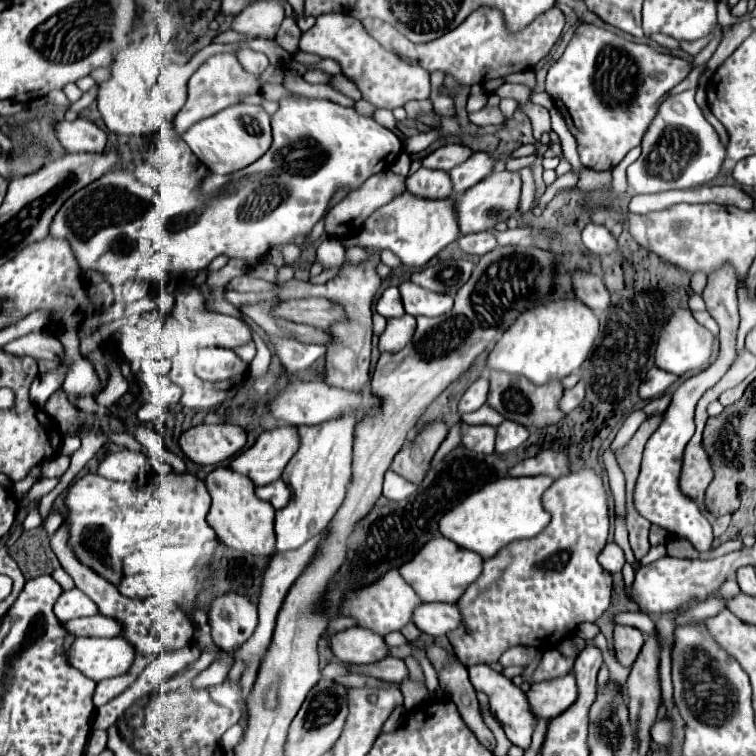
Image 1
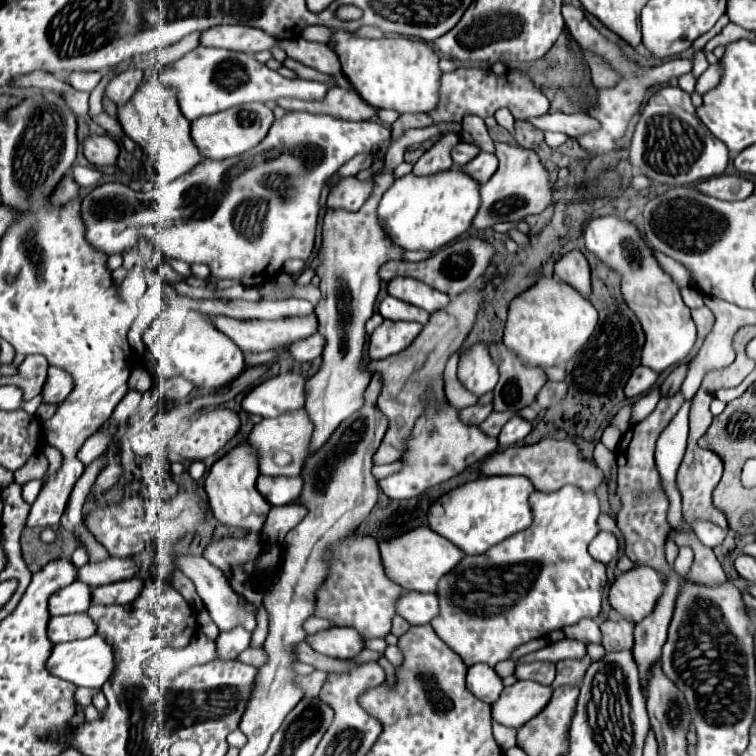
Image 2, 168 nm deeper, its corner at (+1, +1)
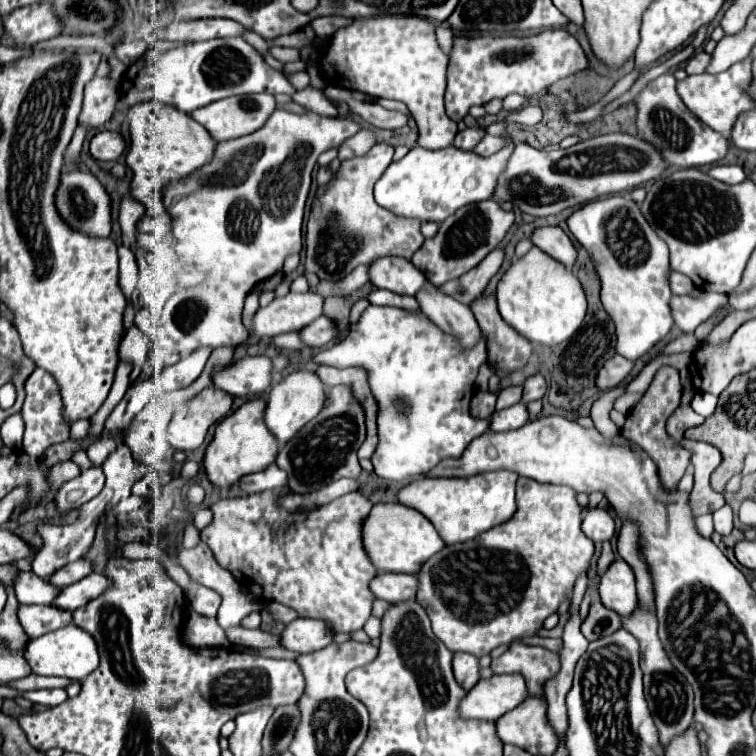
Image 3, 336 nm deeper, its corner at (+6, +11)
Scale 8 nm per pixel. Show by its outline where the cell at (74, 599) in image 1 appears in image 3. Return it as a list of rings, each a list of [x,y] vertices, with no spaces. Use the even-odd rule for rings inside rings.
[[[20,572],[16,580],[16,596],[20,604],[54,604],[60,592],[62,588],[38,578],[32,572]]]

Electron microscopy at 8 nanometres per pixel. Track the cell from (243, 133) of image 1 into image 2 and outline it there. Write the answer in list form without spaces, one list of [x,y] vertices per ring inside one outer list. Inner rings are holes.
[[[241,104],[213,116],[201,116],[191,122],[191,138],[197,142],[197,148],[205,158],[225,160],[239,156],[251,148],[255,148],[269,132],[273,124],[273,112],[265,104]]]

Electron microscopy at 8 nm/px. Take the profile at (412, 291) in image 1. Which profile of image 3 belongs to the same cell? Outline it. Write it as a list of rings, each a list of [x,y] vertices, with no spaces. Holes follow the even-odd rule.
[[[392,256],[372,262],[370,282],[376,288],[384,288],[384,290],[390,290],[396,294],[408,294],[408,296],[416,296],[428,284],[426,276],[420,270],[416,270],[414,264],[410,264],[410,260],[392,258]]]

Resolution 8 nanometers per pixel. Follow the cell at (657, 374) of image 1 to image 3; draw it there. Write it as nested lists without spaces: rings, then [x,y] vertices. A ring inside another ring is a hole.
[[[614,356],[612,360],[608,360],[608,364],[604,364],[604,368],[598,372],[596,384],[600,390],[612,390],[616,386],[620,386],[630,372],[634,370],[634,362],[624,358],[624,356]]]

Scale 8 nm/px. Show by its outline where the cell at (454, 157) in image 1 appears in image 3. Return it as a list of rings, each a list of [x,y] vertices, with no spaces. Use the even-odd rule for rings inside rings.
[[[466,128],[462,132],[456,134],[454,138],[454,146],[460,148],[460,150],[472,150],[482,138],[484,138],[484,130],[478,130],[478,128]]]

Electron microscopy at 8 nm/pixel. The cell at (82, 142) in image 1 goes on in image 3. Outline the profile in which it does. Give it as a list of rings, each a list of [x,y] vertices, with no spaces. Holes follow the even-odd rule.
[[[104,130],[104,132],[98,132],[90,140],[90,154],[92,154],[92,158],[96,158],[100,162],[118,160],[122,152],[124,152],[124,140],[118,132]]]

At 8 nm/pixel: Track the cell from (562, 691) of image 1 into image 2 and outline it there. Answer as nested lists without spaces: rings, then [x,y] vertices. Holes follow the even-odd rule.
[[[533,680],[505,686],[501,698],[491,706],[491,718],[503,726],[521,728],[547,706],[551,694],[553,690],[549,686],[541,686]]]

